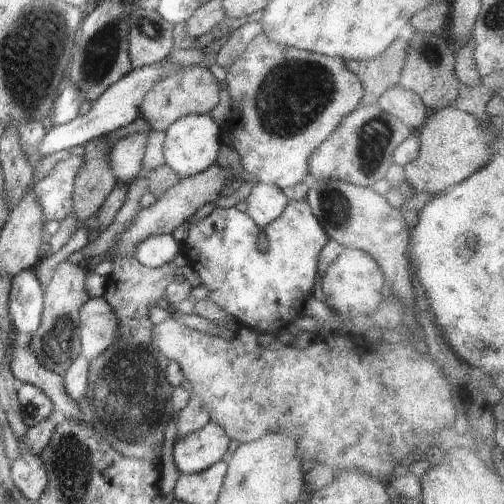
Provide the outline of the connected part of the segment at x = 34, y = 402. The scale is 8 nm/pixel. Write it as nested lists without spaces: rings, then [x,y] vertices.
[[[21,383],[17,387],[17,397],[20,416],[28,427],[48,419],[55,411],[50,398],[33,384]]]

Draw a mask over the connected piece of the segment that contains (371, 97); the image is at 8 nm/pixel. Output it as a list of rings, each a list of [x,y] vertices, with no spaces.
[[[396,39],[385,52],[368,63],[347,62],[348,70],[358,74],[364,88],[359,106],[375,105],[388,88],[399,82],[408,47],[409,40]]]

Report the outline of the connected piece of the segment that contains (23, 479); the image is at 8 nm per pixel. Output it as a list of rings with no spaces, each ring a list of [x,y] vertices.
[[[30,451],[20,452],[17,458],[11,460],[11,477],[18,490],[34,503],[48,486],[42,458]]]

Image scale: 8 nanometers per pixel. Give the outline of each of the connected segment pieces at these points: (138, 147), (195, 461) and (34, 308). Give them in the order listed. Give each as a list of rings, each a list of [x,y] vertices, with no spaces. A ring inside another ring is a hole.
[[[148,132],[133,133],[115,141],[108,150],[108,164],[120,182],[129,184],[141,170]]]
[[[209,421],[200,430],[177,438],[173,445],[173,459],[180,473],[198,474],[222,461],[228,452],[231,438],[226,430]]]
[[[34,269],[22,270],[11,279],[8,312],[15,334],[22,332],[30,338],[38,330],[43,309],[43,289]]]

